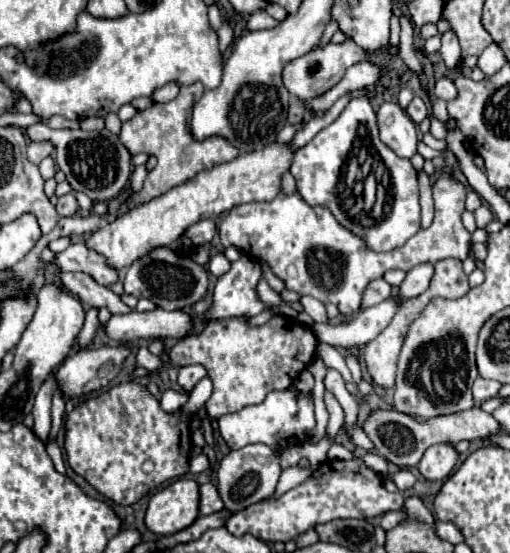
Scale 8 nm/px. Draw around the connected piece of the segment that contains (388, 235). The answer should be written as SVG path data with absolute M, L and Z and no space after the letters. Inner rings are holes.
M354 98L344 112L324 130L320 130L312 142L298 148L290 166L296 178L298 194L310 206L328 208L334 218L352 234L362 238L374 252L390 252L420 230L420 194L418 178L412 162L400 158L378 136L376 112L368 98ZM376 168L376 204L368 212L364 210L364 180Z

